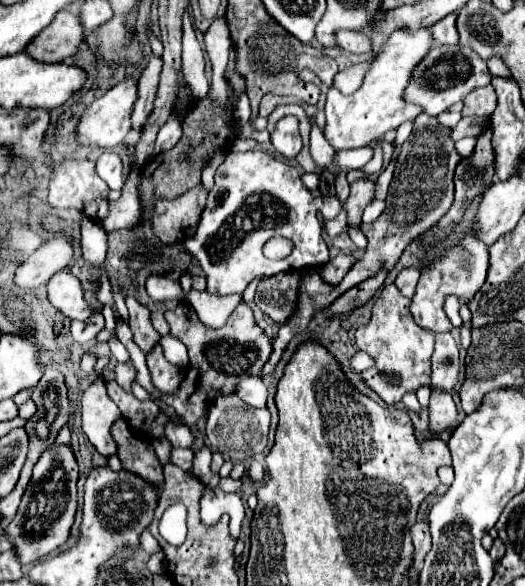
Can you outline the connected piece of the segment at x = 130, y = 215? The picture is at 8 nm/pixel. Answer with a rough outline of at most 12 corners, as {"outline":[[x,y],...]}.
{"outline":[[138,173],[108,203],[104,229],[132,229],[138,217]]}

